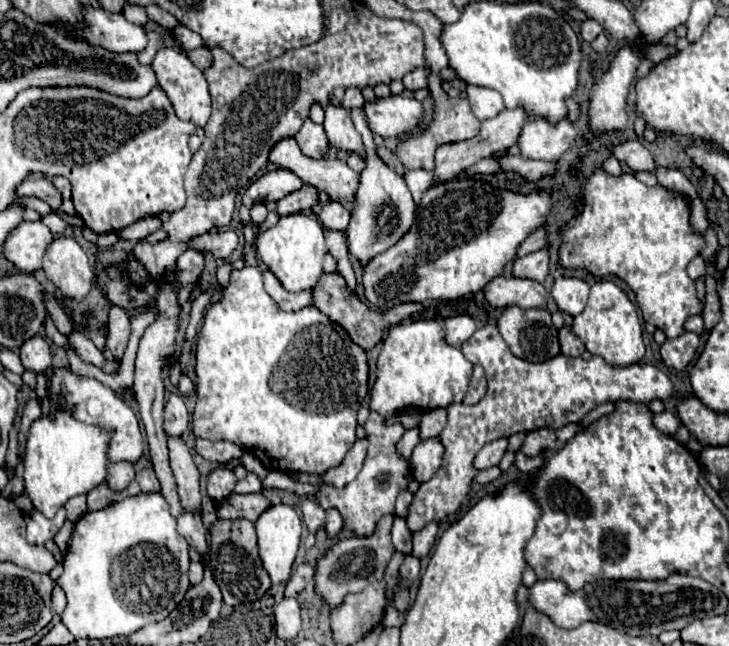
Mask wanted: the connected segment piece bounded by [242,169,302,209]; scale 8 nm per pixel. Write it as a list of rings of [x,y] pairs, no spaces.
[[[288,169],[268,171],[246,189],[246,193],[242,195],[242,203],[250,209],[254,203],[280,201],[282,197],[286,197],[300,185],[302,185],[302,181]]]

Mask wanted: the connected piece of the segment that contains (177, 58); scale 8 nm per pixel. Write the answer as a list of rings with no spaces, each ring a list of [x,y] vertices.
[[[166,47],[160,53],[156,53],[152,61],[152,69],[158,77],[158,85],[166,91],[168,99],[172,101],[176,115],[184,121],[194,123],[196,127],[204,127],[210,119],[212,113],[212,103],[210,103],[210,93],[208,93],[208,83],[202,75],[202,71],[176,47]]]

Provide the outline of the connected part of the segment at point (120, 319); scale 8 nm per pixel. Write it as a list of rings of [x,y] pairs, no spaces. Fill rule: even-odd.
[[[110,303],[110,311],[108,311],[108,343],[106,343],[106,351],[104,355],[108,359],[120,359],[126,343],[130,337],[130,319],[126,315],[126,311],[114,303]]]

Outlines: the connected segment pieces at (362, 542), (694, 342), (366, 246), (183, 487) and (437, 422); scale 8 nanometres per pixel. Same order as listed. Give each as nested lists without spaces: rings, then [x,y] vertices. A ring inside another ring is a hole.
[[[384,517],[384,521],[380,521],[380,525],[376,527],[376,533],[372,537],[352,537],[352,539],[336,541],[336,545],[318,559],[318,563],[316,563],[316,591],[322,595],[322,599],[330,607],[340,605],[344,595],[358,593],[368,583],[380,581],[384,577],[386,565],[392,559],[392,555],[396,553],[392,541],[390,541],[392,519],[394,517]]]
[[[686,331],[680,337],[666,339],[664,345],[660,347],[660,355],[662,355],[664,365],[672,367],[676,371],[682,371],[692,361],[698,345],[700,345],[700,337],[690,331]]]
[[[352,109],[350,117],[352,117],[356,131],[362,135],[362,141],[364,141],[368,155],[366,155],[366,167],[364,167],[362,177],[360,177],[360,189],[356,193],[350,225],[346,229],[346,243],[348,243],[350,253],[362,265],[366,265],[374,255],[384,253],[384,249],[398,243],[410,231],[410,227],[414,223],[416,203],[412,201],[412,195],[406,187],[406,181],[376,155],[376,147],[372,141],[374,133],[368,129],[368,125],[364,121],[364,111]]]
[[[168,437],[170,449],[170,467],[174,471],[178,483],[178,495],[186,511],[200,511],[200,485],[198,485],[198,469],[192,461],[192,455],[182,441],[182,437]]]
[[[446,409],[426,411],[420,421],[420,441],[438,437],[440,429],[444,429],[444,425],[446,425]]]

